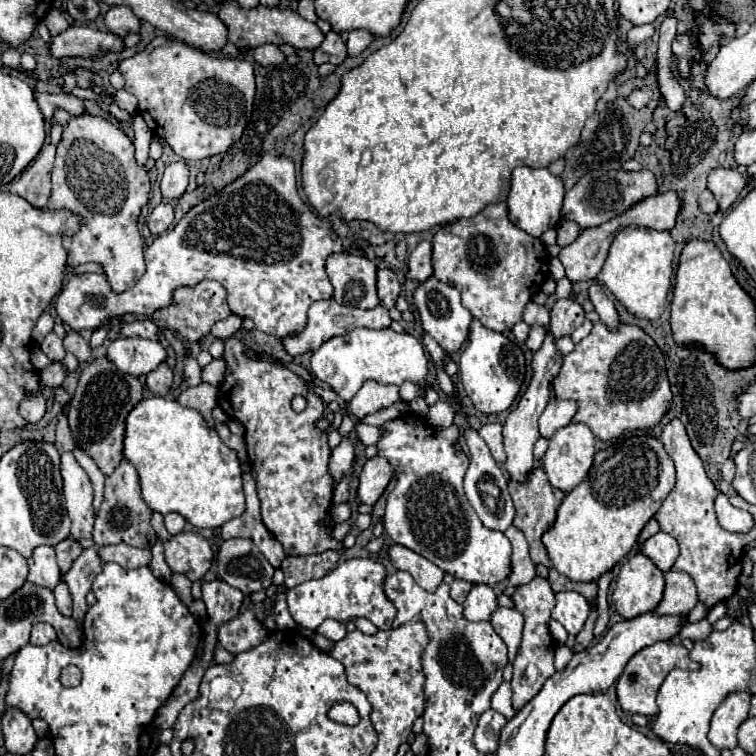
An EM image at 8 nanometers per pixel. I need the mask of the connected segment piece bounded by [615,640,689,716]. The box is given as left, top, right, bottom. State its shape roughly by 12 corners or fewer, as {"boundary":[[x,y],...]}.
{"boundary":[[655,642],[615,682],[619,706],[657,716],[673,668],[689,668],[681,642]]}

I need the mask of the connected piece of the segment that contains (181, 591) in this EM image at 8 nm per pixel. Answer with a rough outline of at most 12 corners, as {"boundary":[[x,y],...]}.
{"boundary":[[173,574],[171,586],[191,606],[191,582],[183,574]]}

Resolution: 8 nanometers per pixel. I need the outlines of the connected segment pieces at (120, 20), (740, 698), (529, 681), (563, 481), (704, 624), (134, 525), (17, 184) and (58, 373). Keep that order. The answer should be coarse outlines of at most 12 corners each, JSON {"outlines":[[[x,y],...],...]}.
{"outlines":[[[111,6],[105,26],[123,38],[139,32],[139,18],[127,6]],[[735,692],[715,710],[709,742],[737,746],[737,728],[749,716],[749,692]],[[545,578],[511,594],[525,618],[513,660],[513,708],[555,674],[555,592]],[[571,422],[543,458],[549,484],[569,494],[587,476],[595,436]],[[707,620],[685,624],[675,640],[705,640],[713,626]],[[127,460],[105,478],[97,546],[151,548],[151,508]],[[55,144],[37,158],[9,184],[37,208],[51,196]],[[53,362],[41,370],[41,390],[61,386],[65,368]]]}

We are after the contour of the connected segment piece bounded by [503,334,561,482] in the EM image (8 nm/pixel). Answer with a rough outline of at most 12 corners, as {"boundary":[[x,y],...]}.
{"boundary":[[547,334],[533,378],[503,422],[505,470],[527,482],[535,466],[537,420],[561,356]]}

